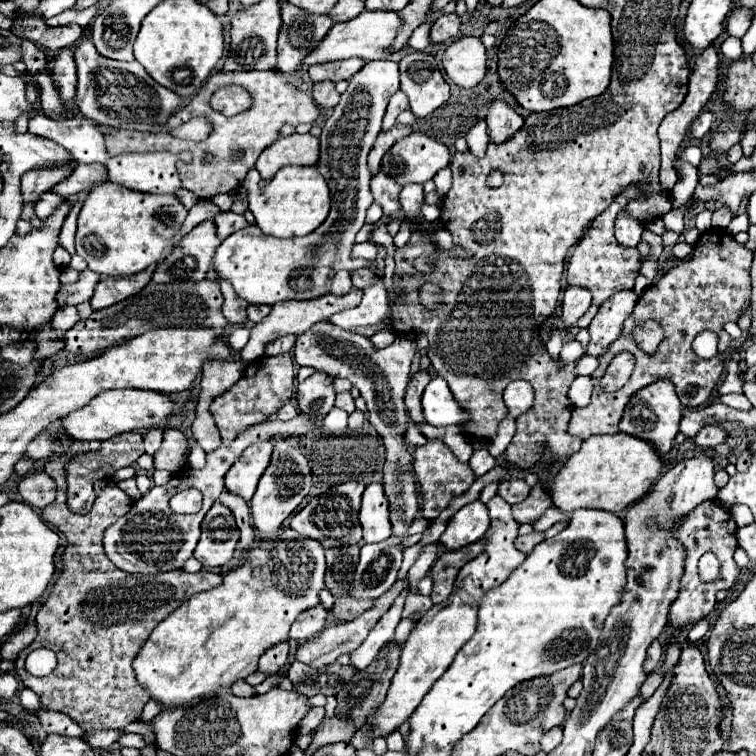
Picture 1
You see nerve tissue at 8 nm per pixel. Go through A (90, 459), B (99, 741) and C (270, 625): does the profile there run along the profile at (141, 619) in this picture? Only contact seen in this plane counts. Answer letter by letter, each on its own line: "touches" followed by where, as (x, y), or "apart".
A: touches (67, 487)
B: touches (107, 728)
C: touches (155, 627)

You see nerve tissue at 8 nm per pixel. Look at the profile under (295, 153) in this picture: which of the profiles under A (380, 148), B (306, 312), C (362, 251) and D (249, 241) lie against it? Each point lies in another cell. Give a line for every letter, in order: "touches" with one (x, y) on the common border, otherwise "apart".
A: apart
B: apart
C: apart
D: touches (319, 151)

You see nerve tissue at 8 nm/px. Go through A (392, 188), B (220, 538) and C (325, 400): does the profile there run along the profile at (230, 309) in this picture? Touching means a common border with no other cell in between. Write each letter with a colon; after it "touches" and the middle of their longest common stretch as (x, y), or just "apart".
A: apart
B: apart
C: apart

